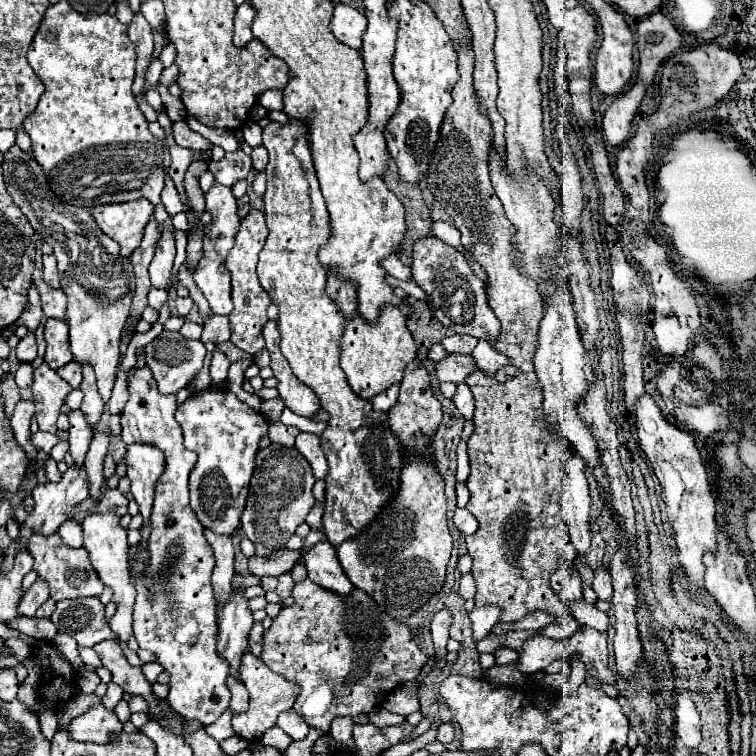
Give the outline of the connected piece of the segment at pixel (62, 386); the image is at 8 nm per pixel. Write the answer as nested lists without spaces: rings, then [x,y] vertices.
[[[40,364],[34,370],[34,382],[32,382],[32,396],[36,404],[36,418],[38,418],[38,428],[42,432],[56,432],[56,420],[60,414],[60,406],[64,404],[66,394],[72,390],[58,374],[50,368]]]

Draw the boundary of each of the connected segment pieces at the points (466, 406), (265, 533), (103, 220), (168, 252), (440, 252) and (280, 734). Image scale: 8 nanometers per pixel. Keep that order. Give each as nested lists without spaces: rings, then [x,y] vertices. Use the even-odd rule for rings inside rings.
[[[466,383],[457,385],[456,394],[454,394],[452,402],[456,404],[458,412],[460,412],[466,420],[472,420],[472,414],[474,414],[474,396],[472,396],[472,392]]]
[[[270,444],[258,452],[246,508],[242,512],[242,532],[254,542],[258,556],[270,556],[284,548],[288,538],[306,520],[310,506],[316,502],[312,496],[314,482],[316,478],[308,460],[296,448]]]
[[[146,198],[124,204],[98,204],[92,208],[92,214],[102,232],[120,244],[124,256],[130,256],[142,240],[146,222],[154,214],[154,204]]]
[[[162,228],[162,242],[154,254],[154,262],[150,264],[150,280],[154,288],[168,290],[172,280],[172,262],[174,262],[174,228]]]
[[[424,236],[416,240],[412,252],[412,280],[426,292],[428,306],[432,314],[446,326],[458,334],[470,334],[482,340],[494,340],[500,330],[500,322],[496,314],[492,314],[486,294],[484,282],[474,274],[472,266],[454,246],[446,244],[438,236]]]
[[[272,726],[270,730],[266,730],[266,734],[260,738],[260,742],[270,744],[270,746],[280,748],[280,750],[286,750],[290,744],[290,736],[284,730],[280,730],[278,726]]]

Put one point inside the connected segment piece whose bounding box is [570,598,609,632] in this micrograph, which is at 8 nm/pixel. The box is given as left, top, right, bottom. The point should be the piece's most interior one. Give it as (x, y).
(586, 614)

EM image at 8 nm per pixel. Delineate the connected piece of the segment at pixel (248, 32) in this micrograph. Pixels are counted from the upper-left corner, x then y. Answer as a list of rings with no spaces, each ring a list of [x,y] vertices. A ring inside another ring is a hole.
[[[244,2],[238,6],[236,18],[234,18],[234,44],[244,46],[252,40],[252,22],[254,22],[254,6],[250,2]]]

